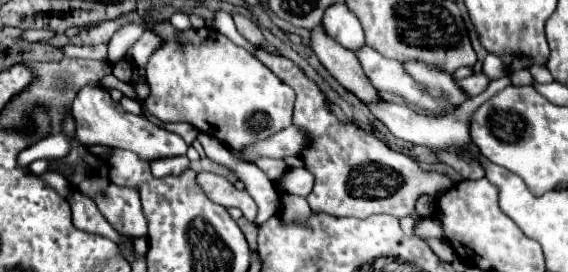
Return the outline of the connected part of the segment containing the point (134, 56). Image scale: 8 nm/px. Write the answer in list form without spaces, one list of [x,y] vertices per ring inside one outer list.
[[[146,31],[136,43],[134,47],[128,51],[126,59],[134,65],[134,73],[132,73],[132,81],[134,83],[144,83],[146,77],[144,77],[144,67],[148,63],[148,57],[160,47],[162,39],[158,35],[154,35],[152,31]]]

